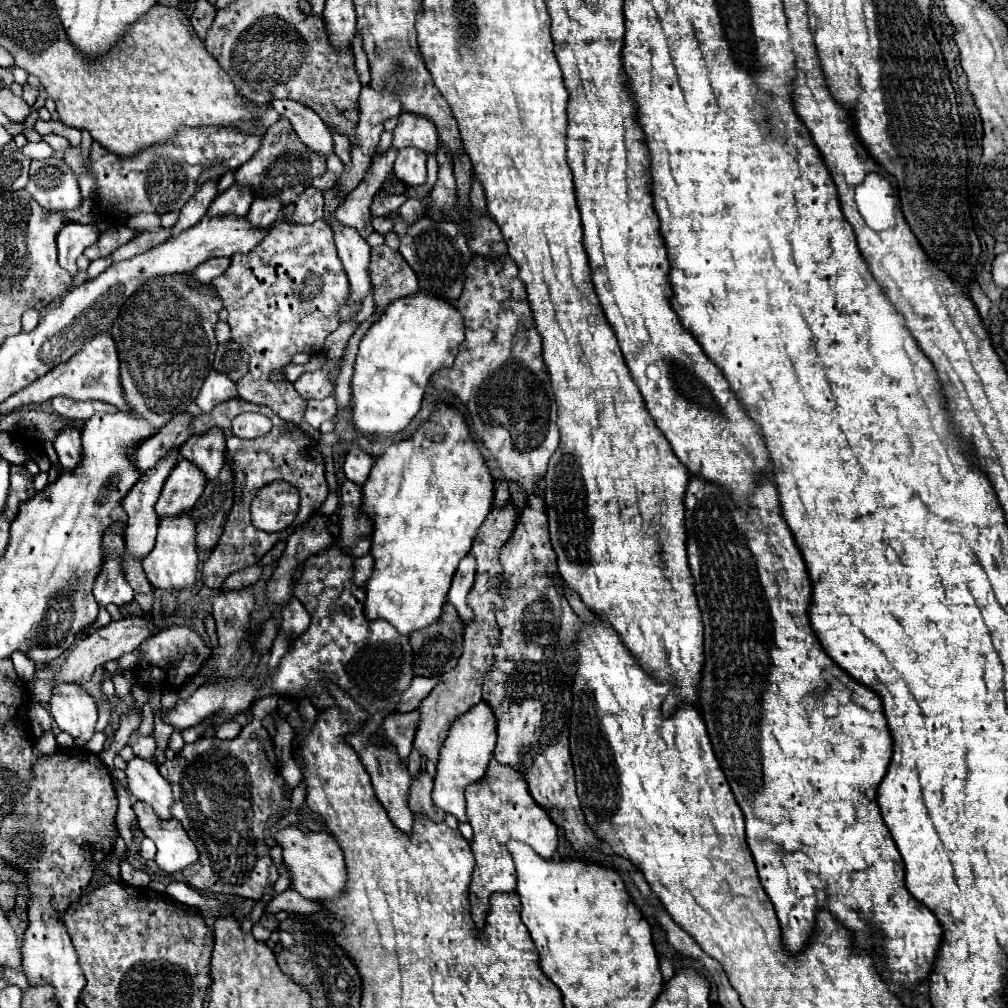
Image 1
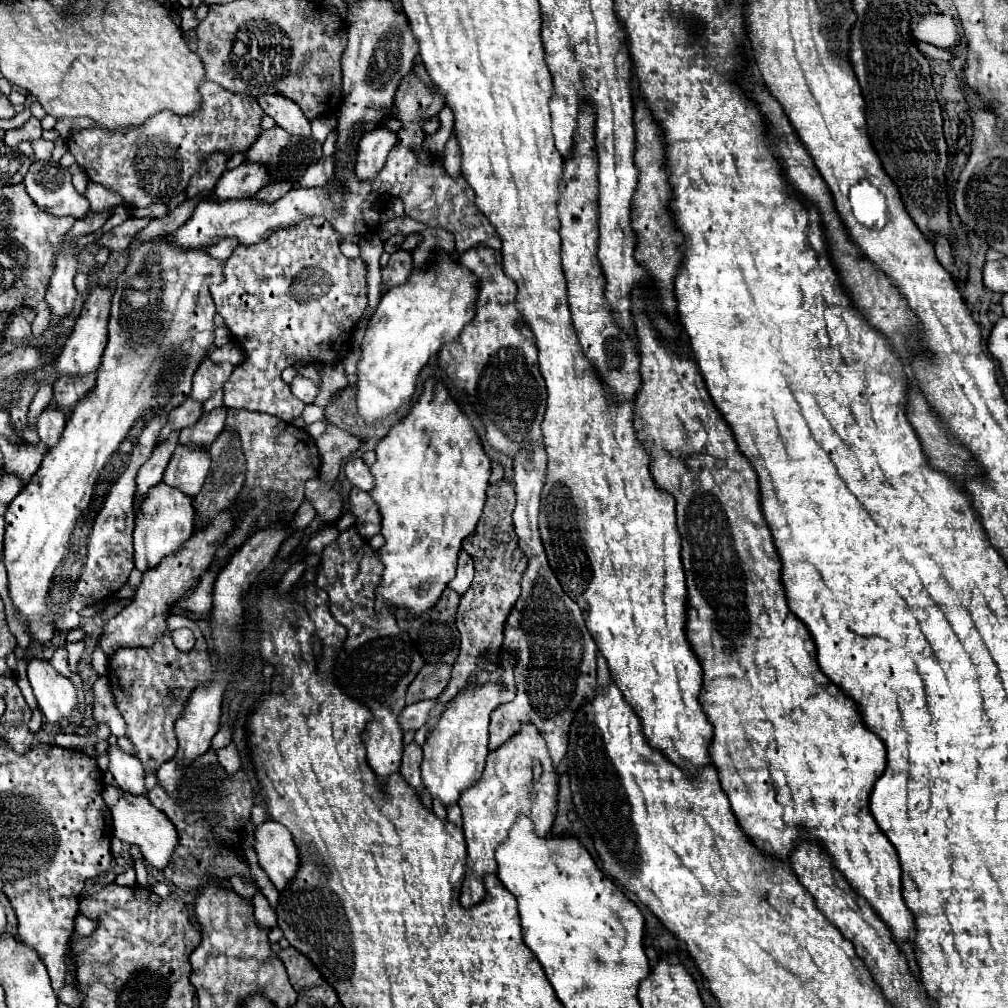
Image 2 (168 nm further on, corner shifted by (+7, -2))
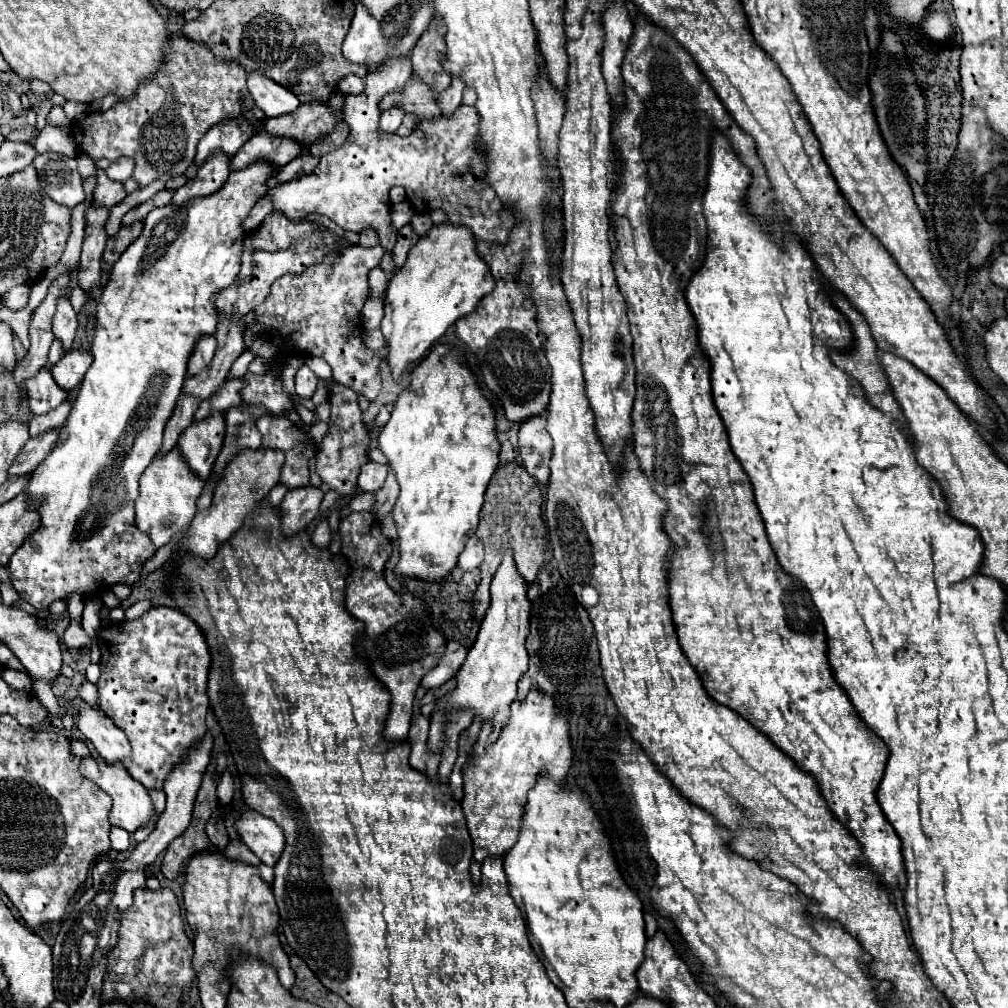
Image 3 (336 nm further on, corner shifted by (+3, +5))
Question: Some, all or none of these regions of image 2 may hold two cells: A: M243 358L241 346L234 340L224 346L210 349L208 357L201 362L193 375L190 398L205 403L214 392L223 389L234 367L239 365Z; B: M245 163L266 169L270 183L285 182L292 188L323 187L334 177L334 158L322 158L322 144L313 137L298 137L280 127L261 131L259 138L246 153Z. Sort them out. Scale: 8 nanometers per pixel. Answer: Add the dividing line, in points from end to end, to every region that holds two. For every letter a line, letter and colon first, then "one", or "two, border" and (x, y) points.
A: two, border (208, 356), (217, 364), (228, 362), (234, 366)
B: two, border (321, 157), (302, 174), (299, 181), (300, 186)

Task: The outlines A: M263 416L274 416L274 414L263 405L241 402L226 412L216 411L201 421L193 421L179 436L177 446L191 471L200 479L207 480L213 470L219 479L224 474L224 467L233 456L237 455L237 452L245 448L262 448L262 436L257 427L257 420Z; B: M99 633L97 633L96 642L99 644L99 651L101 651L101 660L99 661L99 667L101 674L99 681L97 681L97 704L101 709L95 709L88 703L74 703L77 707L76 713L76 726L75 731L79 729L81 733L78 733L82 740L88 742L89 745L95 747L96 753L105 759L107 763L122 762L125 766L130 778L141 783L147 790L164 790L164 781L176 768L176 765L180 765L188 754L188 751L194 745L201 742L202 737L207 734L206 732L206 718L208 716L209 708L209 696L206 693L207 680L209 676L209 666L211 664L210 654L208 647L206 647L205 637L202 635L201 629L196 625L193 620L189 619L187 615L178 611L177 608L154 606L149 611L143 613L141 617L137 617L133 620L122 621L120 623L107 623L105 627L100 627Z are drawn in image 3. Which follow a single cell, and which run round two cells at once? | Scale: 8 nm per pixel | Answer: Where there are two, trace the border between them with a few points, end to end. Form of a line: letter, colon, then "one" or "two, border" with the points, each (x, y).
A: two, border (226, 412), (224, 415), (225, 431), (223, 444), (213, 463), (214, 469)
B: two, border (100, 710), (122, 730), (129, 743), (129, 754), (121, 761)

